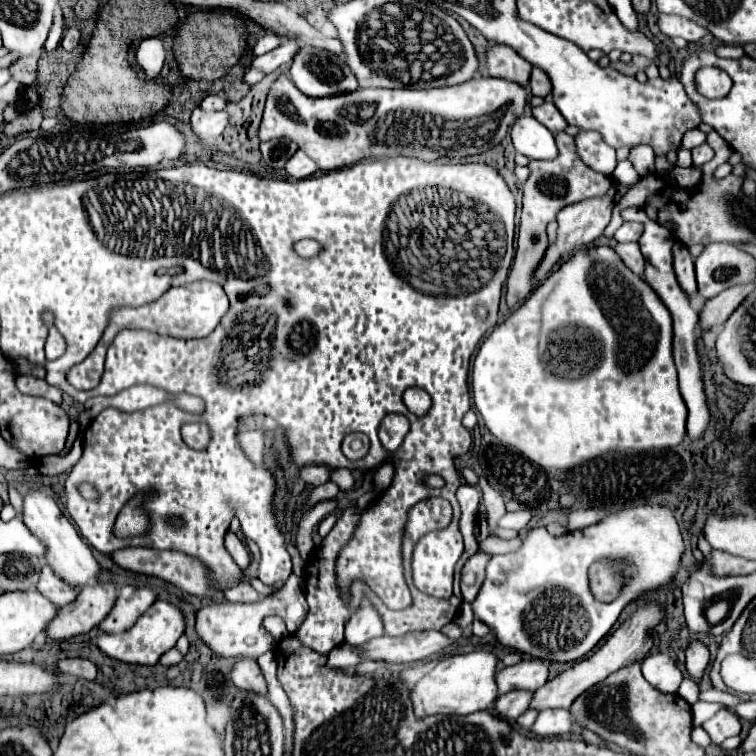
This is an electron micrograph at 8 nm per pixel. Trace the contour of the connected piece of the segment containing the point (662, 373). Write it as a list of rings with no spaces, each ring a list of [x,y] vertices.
[[[583,247],[577,249],[557,271],[549,275],[549,279],[539,285],[525,303],[511,313],[493,333],[481,343],[481,351],[473,363],[473,399],[475,407],[483,415],[487,429],[505,445],[521,451],[533,463],[541,467],[557,467],[557,469],[571,469],[585,459],[599,457],[609,451],[647,451],[647,449],[663,449],[673,447],[683,441],[685,423],[687,423],[687,407],[685,401],[671,401],[681,399],[677,387],[677,371],[671,355],[671,341],[673,341],[673,321],[667,307],[661,303],[657,293],[639,277],[621,263],[621,257],[609,247]]]

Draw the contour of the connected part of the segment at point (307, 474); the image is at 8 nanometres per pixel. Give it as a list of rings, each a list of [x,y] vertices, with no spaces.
[[[307,465],[299,469],[299,477],[309,485],[321,485],[329,481],[329,467],[325,465]]]

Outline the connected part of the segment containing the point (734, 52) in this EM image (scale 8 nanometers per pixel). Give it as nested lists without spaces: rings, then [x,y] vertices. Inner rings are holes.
[[[719,45],[719,47],[715,47],[715,53],[719,55],[719,57],[733,57],[733,59],[739,59],[739,57],[743,57],[745,55],[745,51],[739,47],[739,45]]]

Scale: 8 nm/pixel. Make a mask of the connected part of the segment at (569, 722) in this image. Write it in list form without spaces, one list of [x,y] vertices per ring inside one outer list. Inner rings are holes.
[[[545,709],[537,715],[535,723],[531,725],[531,733],[543,739],[551,737],[565,737],[573,727],[573,719],[567,709]]]

